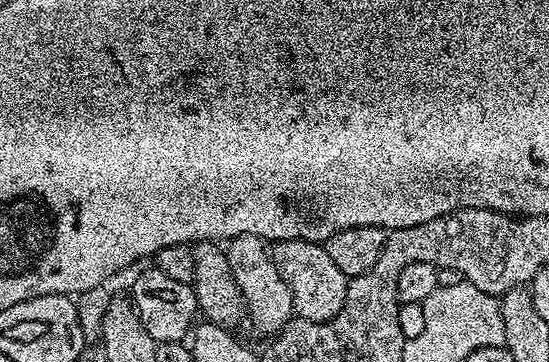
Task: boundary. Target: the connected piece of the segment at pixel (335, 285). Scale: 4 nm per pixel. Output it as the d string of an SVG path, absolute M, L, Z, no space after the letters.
M300 238L281 240L270 243L269 253L273 264L287 281L291 304L298 317L314 322L327 322L337 316L337 312L341 312L349 279L341 272L341 268L337 268L337 264L333 264L333 260L329 260L326 245L306 242Z

